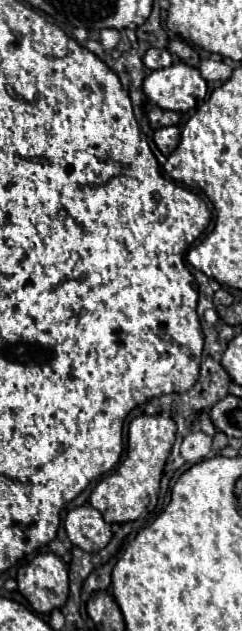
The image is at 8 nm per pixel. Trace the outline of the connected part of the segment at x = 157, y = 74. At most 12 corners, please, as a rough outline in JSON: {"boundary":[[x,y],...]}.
{"boundary":[[179,62],[151,72],[143,92],[185,114],[205,98],[197,68]]}

